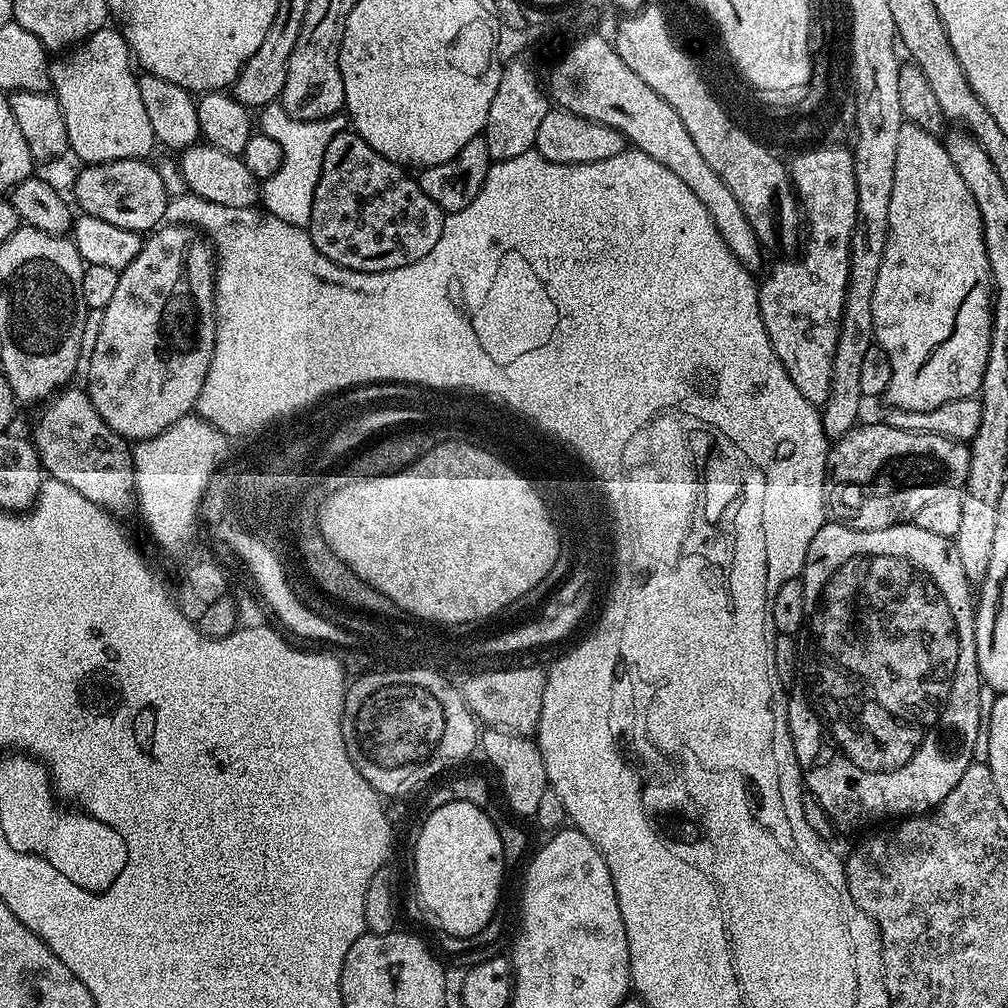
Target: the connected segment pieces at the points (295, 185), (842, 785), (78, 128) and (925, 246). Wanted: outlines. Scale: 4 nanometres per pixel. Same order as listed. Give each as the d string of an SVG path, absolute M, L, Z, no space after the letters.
M285 109L280 112L268 112L268 116L276 116L276 120L268 120L268 128L262 132L278 142L283 150L283 158L278 173L263 181L262 204L265 211L274 214L284 222L305 227L313 209L314 190L317 189L318 178L321 177L326 146L338 133L347 129L348 120L342 114L326 119L294 119Z
M825 522L822 530L814 534L814 542L810 542L810 550L806 554L806 562L802 573L802 581L805 590L805 618L804 626L798 633L798 659L796 661L796 679L790 685L792 693L788 696L788 715L786 721L790 730L790 738L794 746L796 761L800 767L802 783L814 799L820 803L820 808L837 824L840 828L860 828L863 824L872 824L875 820L884 820L887 816L896 816L892 818L907 818L909 816L919 816L925 812L931 812L958 786L958 778L966 774L966 770L974 763L972 755L974 754L974 742L978 738L978 698L982 691L982 681L980 679L980 667L976 657L976 614L974 611L974 592L966 578L966 570L962 570L962 558L958 558L958 550L955 543L949 537L942 534L929 534L922 530L914 522L906 524L895 524L882 530L858 530L850 528L846 524L839 522Z
M112 26L102 27L93 36L88 37L86 42L56 59L50 64L51 91L62 106L62 114L66 118L66 134L71 155L84 160L80 162L85 165L151 157L152 147L157 147L158 141L150 126L150 117L142 106L140 81L137 73L132 73L134 60L130 55L128 43L124 40L124 33Z
M905 122L898 134L898 154L894 162L894 190L890 194L890 222L888 223L888 241L882 258L882 266L878 270L878 282L874 286L872 299L872 334L875 343L890 354L890 386L885 390L883 399L893 408L901 408L907 412L918 410L934 410L938 406L946 406L946 402L962 400L971 401L982 386L982 374L986 370L986 358L990 354L990 334L992 333L992 275L984 245L984 227L978 214L978 206L974 202L974 194L966 190L966 182L954 170L954 162L950 162L950 154L946 154L940 136L931 136L926 130Z

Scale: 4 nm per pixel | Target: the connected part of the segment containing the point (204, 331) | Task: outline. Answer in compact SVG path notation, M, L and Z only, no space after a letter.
M165 223L145 239L138 258L119 269L119 274L114 298L99 313L100 329L92 353L86 356L86 391L110 430L129 442L139 442L162 434L171 424L189 415L202 394L216 341L214 249L199 228Z

